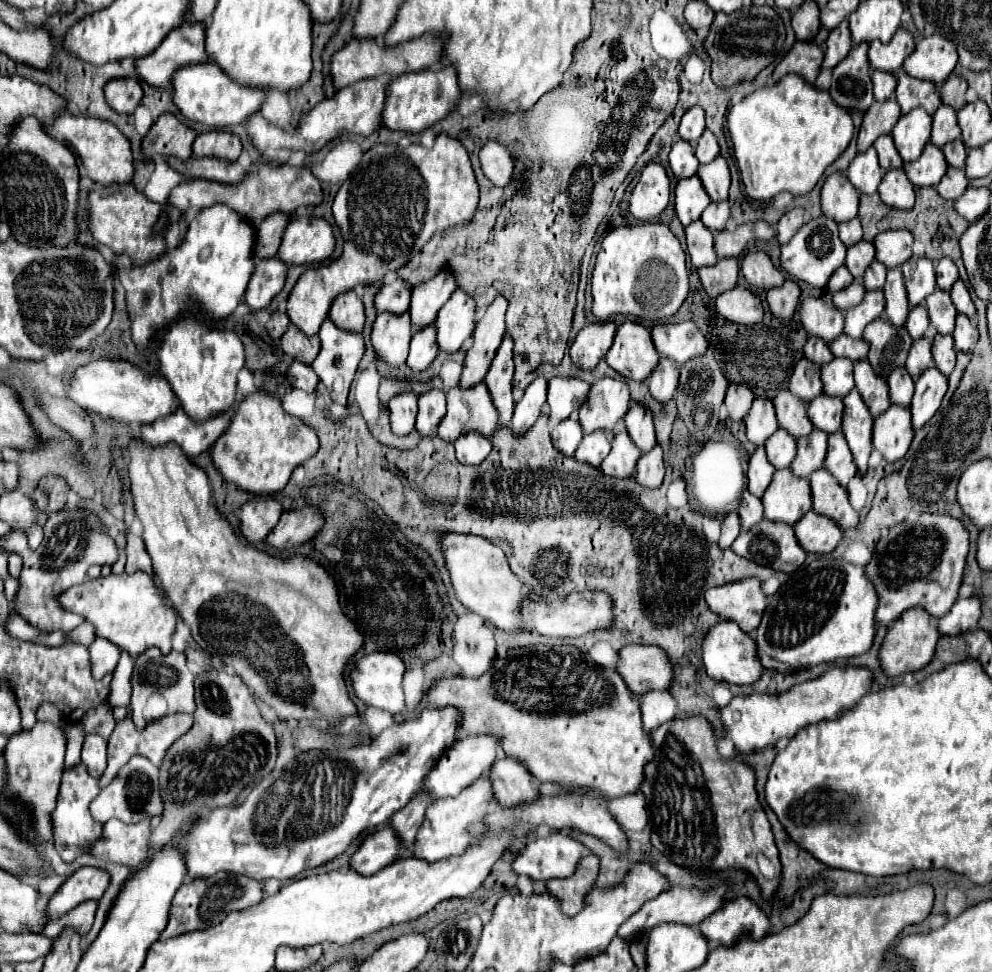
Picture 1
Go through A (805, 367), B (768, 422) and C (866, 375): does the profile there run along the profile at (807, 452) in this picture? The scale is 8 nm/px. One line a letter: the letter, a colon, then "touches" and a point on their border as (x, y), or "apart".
A: apart
B: apart
C: apart

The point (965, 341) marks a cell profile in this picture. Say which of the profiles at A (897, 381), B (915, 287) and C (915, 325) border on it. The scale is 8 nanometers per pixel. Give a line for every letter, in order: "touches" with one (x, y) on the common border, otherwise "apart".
A: apart
B: apart
C: apart

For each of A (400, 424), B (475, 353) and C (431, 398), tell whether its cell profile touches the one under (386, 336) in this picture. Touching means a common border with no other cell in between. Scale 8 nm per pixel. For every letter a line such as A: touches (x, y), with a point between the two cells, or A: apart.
A: apart
B: apart
C: apart

